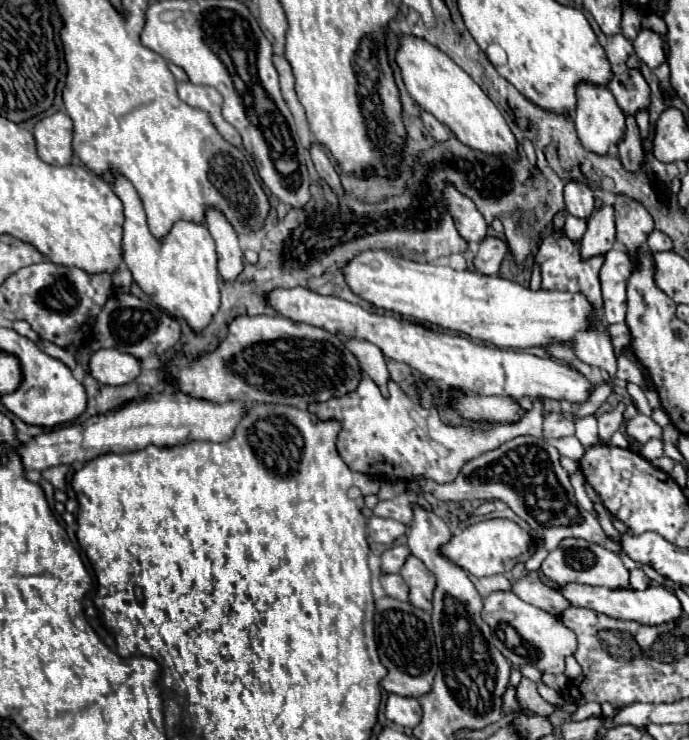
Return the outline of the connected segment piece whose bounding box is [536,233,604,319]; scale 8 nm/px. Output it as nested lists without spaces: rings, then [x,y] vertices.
[[[552,233],[546,237],[536,253],[536,263],[542,267],[542,289],[566,289],[570,293],[584,293],[588,299],[592,299],[592,305],[596,307],[596,315],[604,315],[602,311],[602,293],[600,293],[600,279],[598,271],[604,263],[604,257],[598,255],[596,259],[580,259],[580,243],[572,243],[566,235]]]

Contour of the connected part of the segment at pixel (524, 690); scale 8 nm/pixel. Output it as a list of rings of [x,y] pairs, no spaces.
[[[522,677],[520,685],[516,687],[516,701],[518,701],[522,707],[526,707],[526,709],[530,709],[530,711],[536,711],[536,713],[542,715],[542,717],[548,717],[548,715],[552,715],[552,713],[556,711],[556,707],[554,707],[552,703],[548,703],[546,699],[542,699],[542,697],[538,695],[536,683],[530,681],[528,677]]]

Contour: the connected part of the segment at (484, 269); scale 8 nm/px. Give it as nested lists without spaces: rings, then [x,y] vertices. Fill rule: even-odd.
[[[488,237],[482,245],[480,251],[474,259],[474,267],[478,273],[484,275],[494,275],[500,269],[500,263],[504,255],[508,253],[508,243],[500,237]]]

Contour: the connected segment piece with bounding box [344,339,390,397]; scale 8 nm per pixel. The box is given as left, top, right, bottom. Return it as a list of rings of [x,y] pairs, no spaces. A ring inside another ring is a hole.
[[[344,339],[346,347],[358,357],[360,365],[362,365],[362,371],[378,385],[378,389],[382,391],[384,397],[388,397],[388,381],[390,381],[390,373],[388,373],[388,367],[386,367],[386,359],[384,359],[384,353],[372,345],[372,343],[366,343],[366,341],[358,341],[358,339]]]

